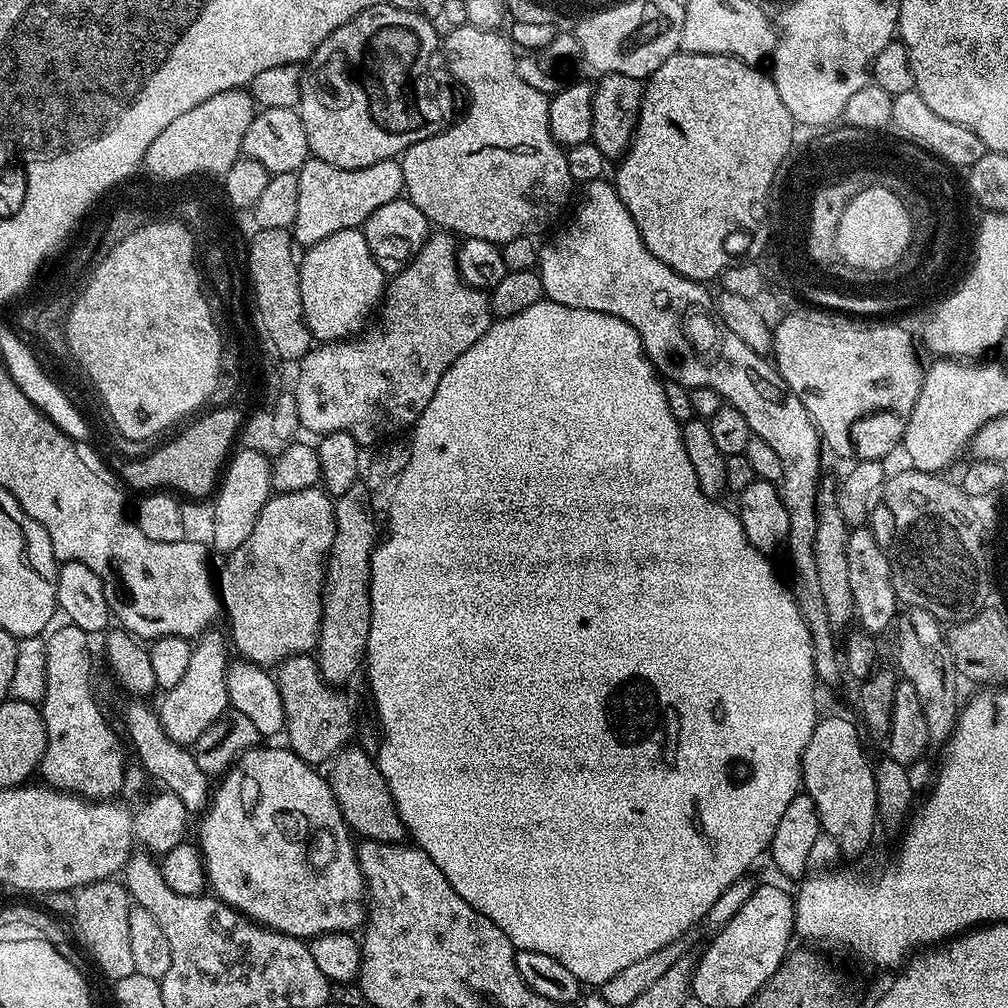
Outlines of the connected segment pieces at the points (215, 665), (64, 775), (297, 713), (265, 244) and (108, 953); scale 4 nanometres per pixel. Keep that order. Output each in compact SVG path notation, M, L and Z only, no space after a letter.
M213 626L209 628L207 632L202 633L201 636L195 637L194 643L192 644L192 653L190 654L190 662L188 663L187 669L185 670L183 677L181 678L180 681L178 681L178 686L174 686L173 688L167 689L167 691L163 693L164 701L162 701L161 704L158 704L160 721L162 722L162 726L166 730L166 734L174 742L178 742L179 744L183 744L185 746L195 745L195 742L198 739L198 737L200 737L200 735L202 735L206 730L206 726L210 726L211 724L213 724L215 720L218 719L220 715L222 715L223 712L229 711L230 708L228 702L228 687L226 686L226 678L228 677L228 666L230 663L230 656L227 656L227 652L228 652L228 648L230 652L230 646L229 643L226 641L225 633L223 636L223 634L220 633L218 629L219 627Z
M64 622L61 623L61 628L53 627L51 631L47 633L46 636L46 643L44 645L44 649L46 650L46 690L44 691L44 698L42 703L39 705L40 713L42 714L42 718L44 719L44 726L46 728L46 750L44 751L44 757L40 760L40 767L38 769L39 775L41 776L43 783L47 784L49 788L58 788L62 792L73 792L75 796L83 796L86 800L112 800L113 798L119 797L116 796L119 794L120 791L124 788L124 748L125 745L122 743L120 745L120 740L118 737L116 737L116 732L114 729L111 728L110 725L108 725L108 720L106 717L104 717L104 712L102 709L100 709L100 704L98 701L96 701L96 696L94 693L92 693L92 648L90 645L88 645L88 640L90 640L89 633L83 632L78 626L74 626L73 624Z
M312 654L303 656L291 656L286 658L275 669L274 679L278 686L278 694L282 694L282 706L284 707L283 735L288 736L287 747L298 754L307 764L313 766L327 765L337 752L349 747L352 736L352 708L348 700L343 696L339 687L327 684L316 665L316 657Z
M287 228L252 232L256 238L252 250L252 263L249 264L248 279L256 283L257 303L260 304L263 330L271 346L280 353L286 362L299 362L313 347L312 331L304 325L302 294L300 293L300 269L298 256L292 253L294 241Z
M109 878L75 889L72 898L72 920L76 923L74 936L87 959L96 963L97 970L109 982L134 974L134 957L130 947L130 910L134 905L128 889L119 879Z

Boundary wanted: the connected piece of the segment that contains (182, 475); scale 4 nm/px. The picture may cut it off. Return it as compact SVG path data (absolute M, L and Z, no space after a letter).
M225 408L222 413L212 415L209 423L197 425L197 429L188 435L181 430L177 431L173 440L166 441L149 456L144 456L141 460L126 461L118 468L119 479L129 489L137 488L140 494L167 490L184 498L211 497L217 491L222 473L230 459L232 443L236 444L240 435L241 428L237 425L236 412Z

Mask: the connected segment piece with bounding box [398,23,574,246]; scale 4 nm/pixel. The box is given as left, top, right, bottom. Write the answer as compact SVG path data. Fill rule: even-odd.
M469 23L457 28L449 27L447 31L448 36L446 32L442 40L442 59L448 71L452 73L455 83L457 85L464 84L465 90L468 91L468 113L465 116L463 113L459 119L449 124L443 132L434 134L422 142L414 142L414 146L407 148L399 157L398 163L402 170L406 198L410 202L414 202L414 206L418 206L418 210L422 210L422 214L428 219L429 225L453 233L460 238L486 238L486 242L494 242L503 246L514 238L535 237L536 232L550 227L559 218L560 211L568 204L568 195L571 194L572 188L574 189L570 166L566 166L565 149L557 144L555 138L550 134L549 97L543 92L534 90L534 86L522 82L522 78L518 78L518 70L516 69L518 52L512 49L512 44L506 37L500 36L504 34L490 28L475 28Z

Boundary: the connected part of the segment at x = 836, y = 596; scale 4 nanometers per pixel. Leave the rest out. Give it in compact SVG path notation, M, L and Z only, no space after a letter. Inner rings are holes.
M824 487L816 493L814 567L818 570L818 583L822 590L822 599L826 602L828 623L833 629L840 630L844 627L847 629L853 623L856 611L854 610L854 593L850 591L850 565L846 563L846 542L850 529L842 518L842 510L838 510L836 495L833 489L831 491Z

